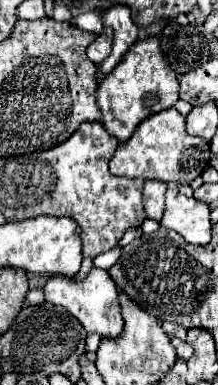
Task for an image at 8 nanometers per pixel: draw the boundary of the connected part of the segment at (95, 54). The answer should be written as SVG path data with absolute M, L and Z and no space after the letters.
M102 32L102 34L88 46L88 50L86 50L88 58L90 58L96 66L102 64L102 62L110 56L110 52L112 52L112 42L114 42L114 38L112 38L108 32Z

